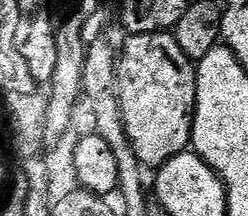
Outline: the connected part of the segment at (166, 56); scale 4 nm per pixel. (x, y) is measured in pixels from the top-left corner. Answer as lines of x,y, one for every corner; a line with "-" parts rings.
174,33
133,34
126,40
128,42
123,48
121,46
121,53
118,55
119,98
123,107
123,122
129,144
133,144
133,152
137,152
137,160
144,167
158,168
191,146
191,133
195,123
197,66
189,56
185,56
185,52
181,52
181,44
177,44

